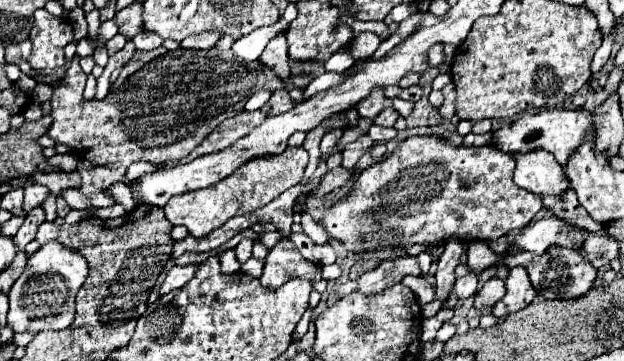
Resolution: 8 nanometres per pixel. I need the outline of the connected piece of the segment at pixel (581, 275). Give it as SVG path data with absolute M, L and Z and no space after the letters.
M551 247L549 251L545 251L545 255L533 255L533 253L521 251L513 257L505 257L501 263L505 263L507 267L515 267L515 265L525 267L535 291L545 299L581 297L591 289L591 283L597 277L597 269L581 255L581 251L567 249L567 247Z

